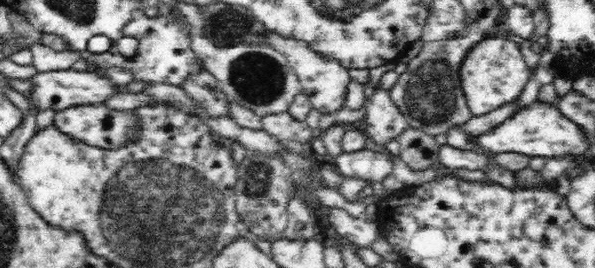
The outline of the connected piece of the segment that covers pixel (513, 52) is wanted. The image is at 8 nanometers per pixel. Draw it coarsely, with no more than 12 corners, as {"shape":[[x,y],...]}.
{"shape":[[488,35],[460,61],[472,116],[515,101],[530,79],[519,43]]}

